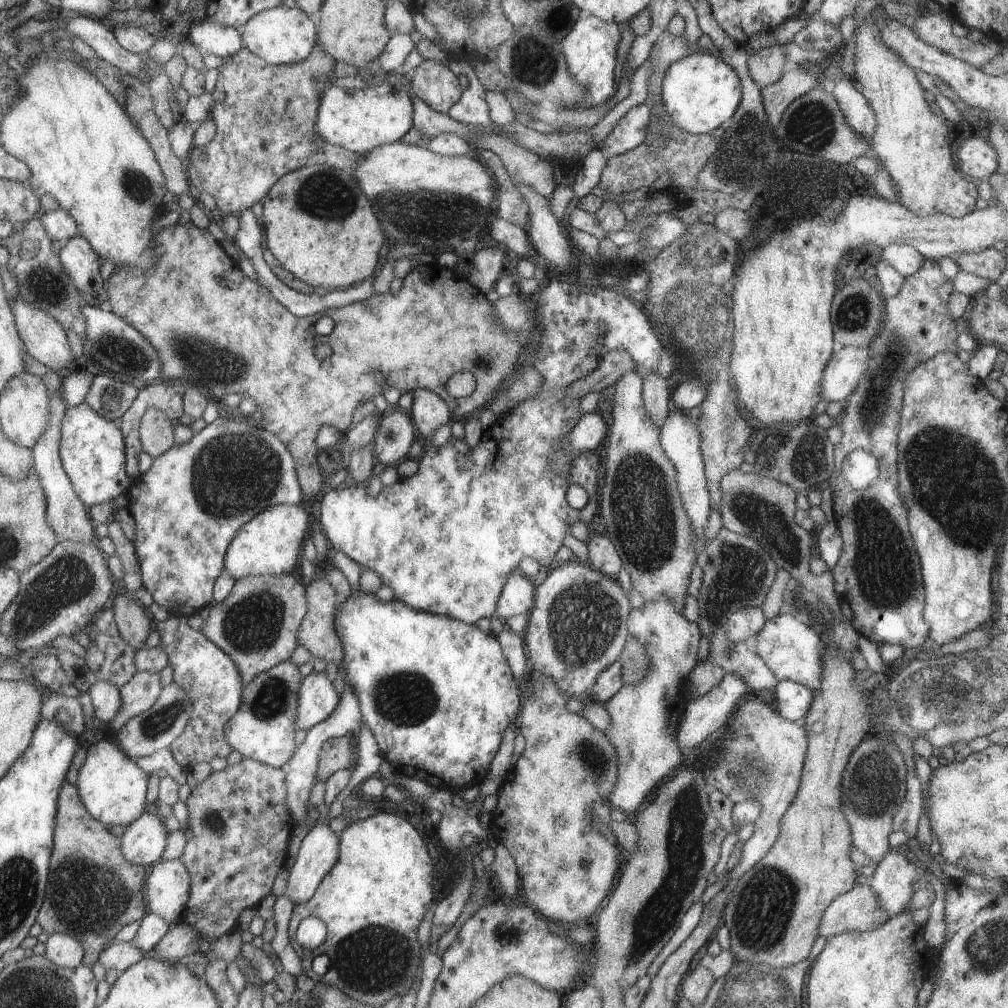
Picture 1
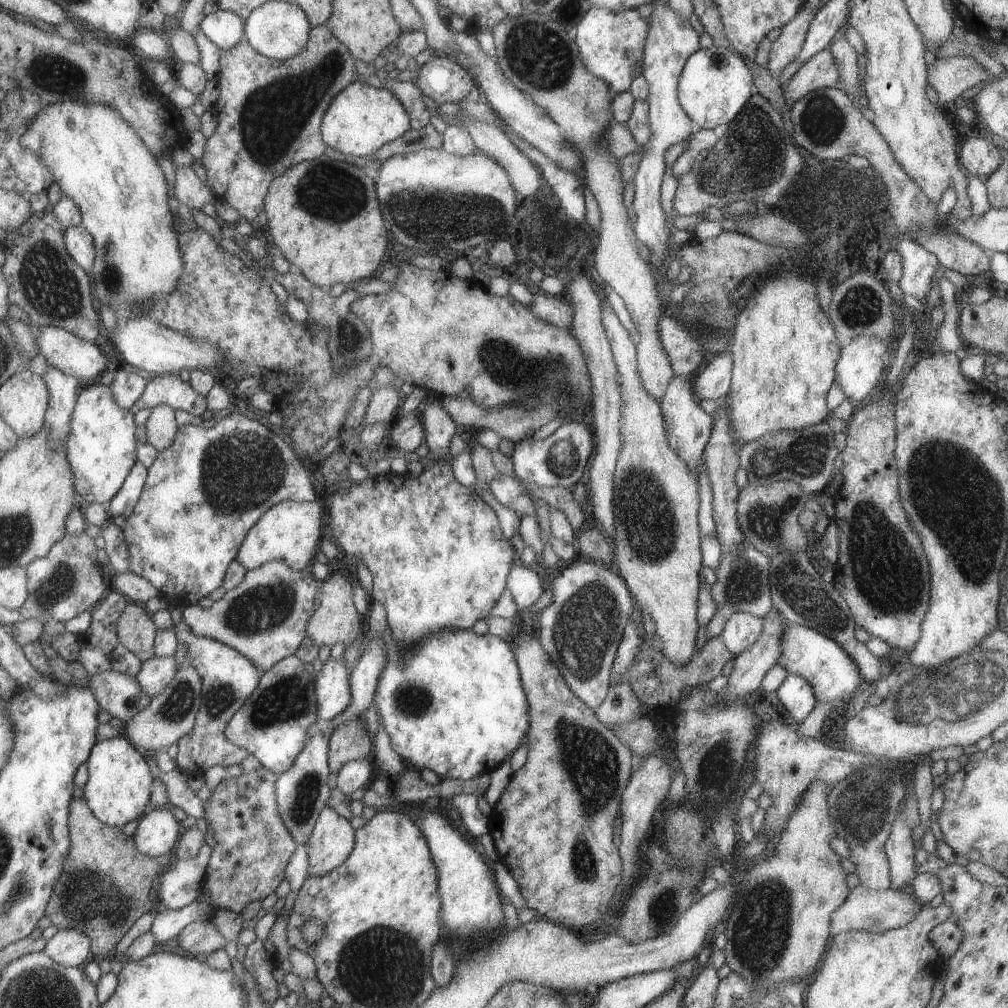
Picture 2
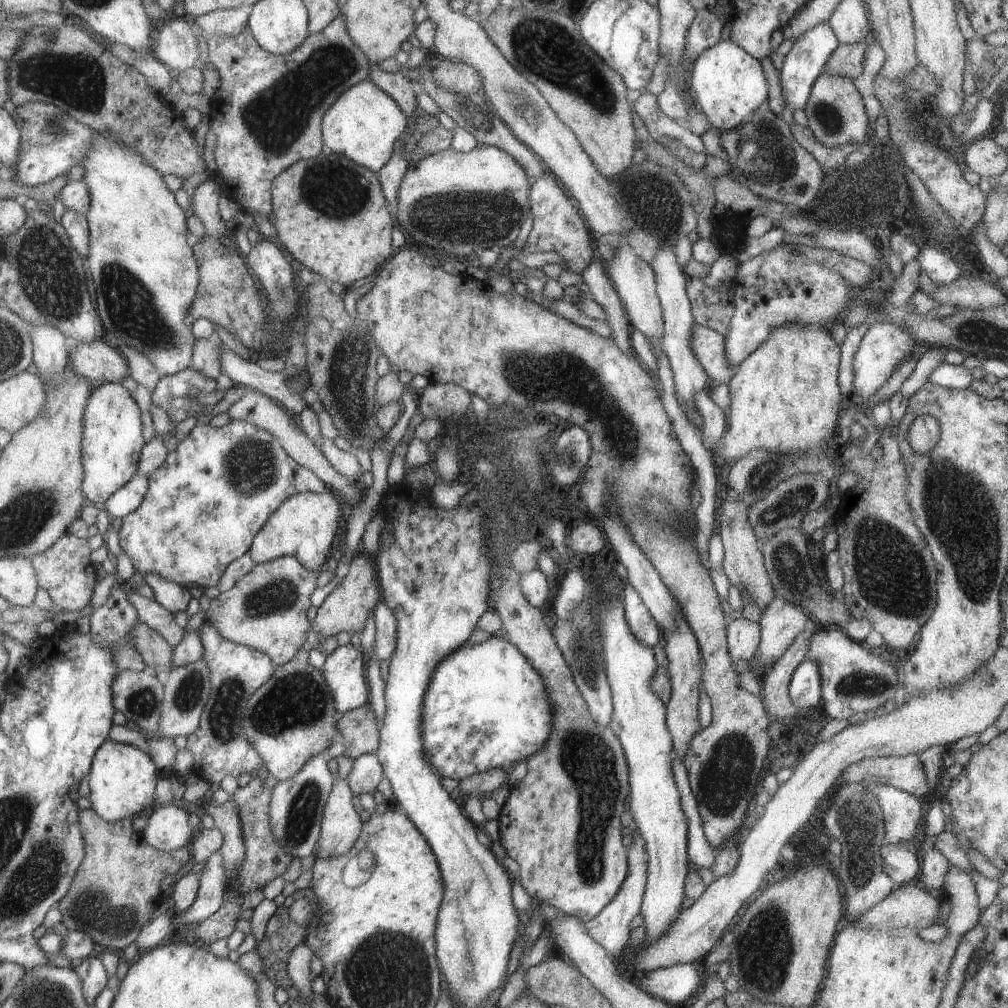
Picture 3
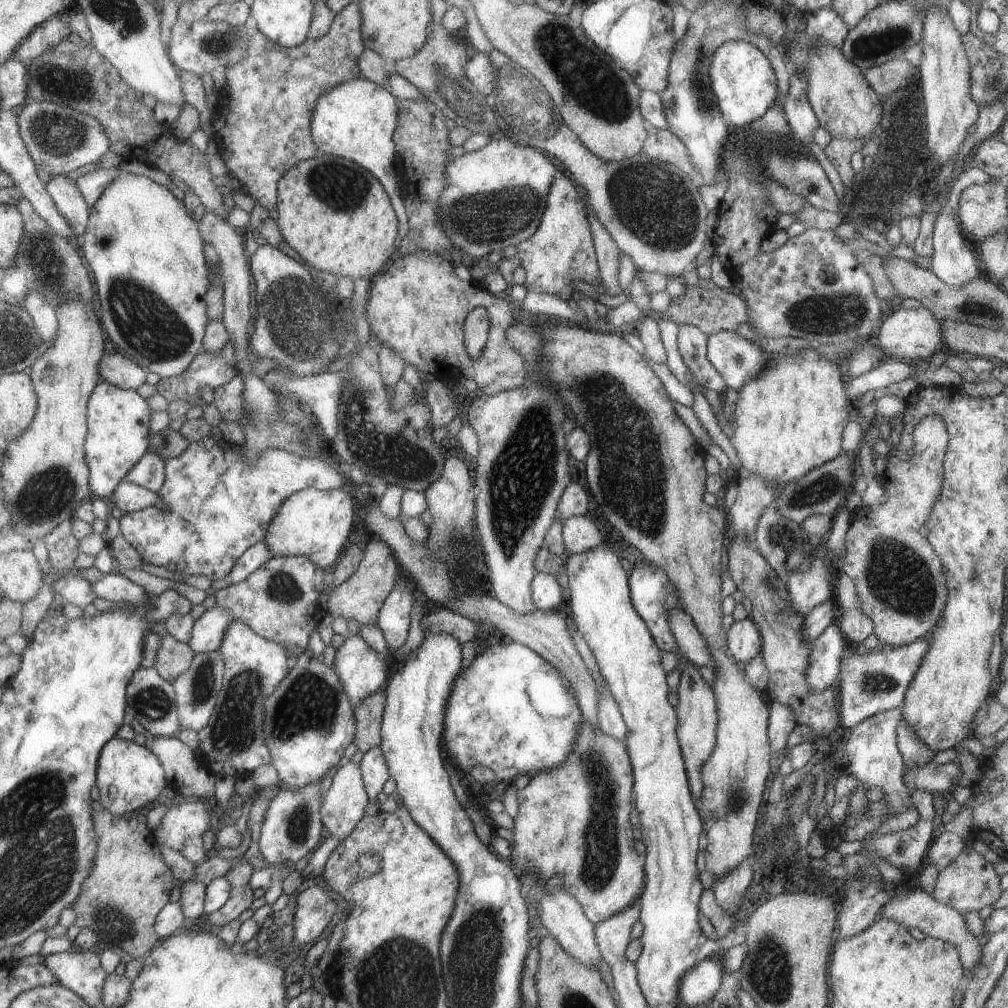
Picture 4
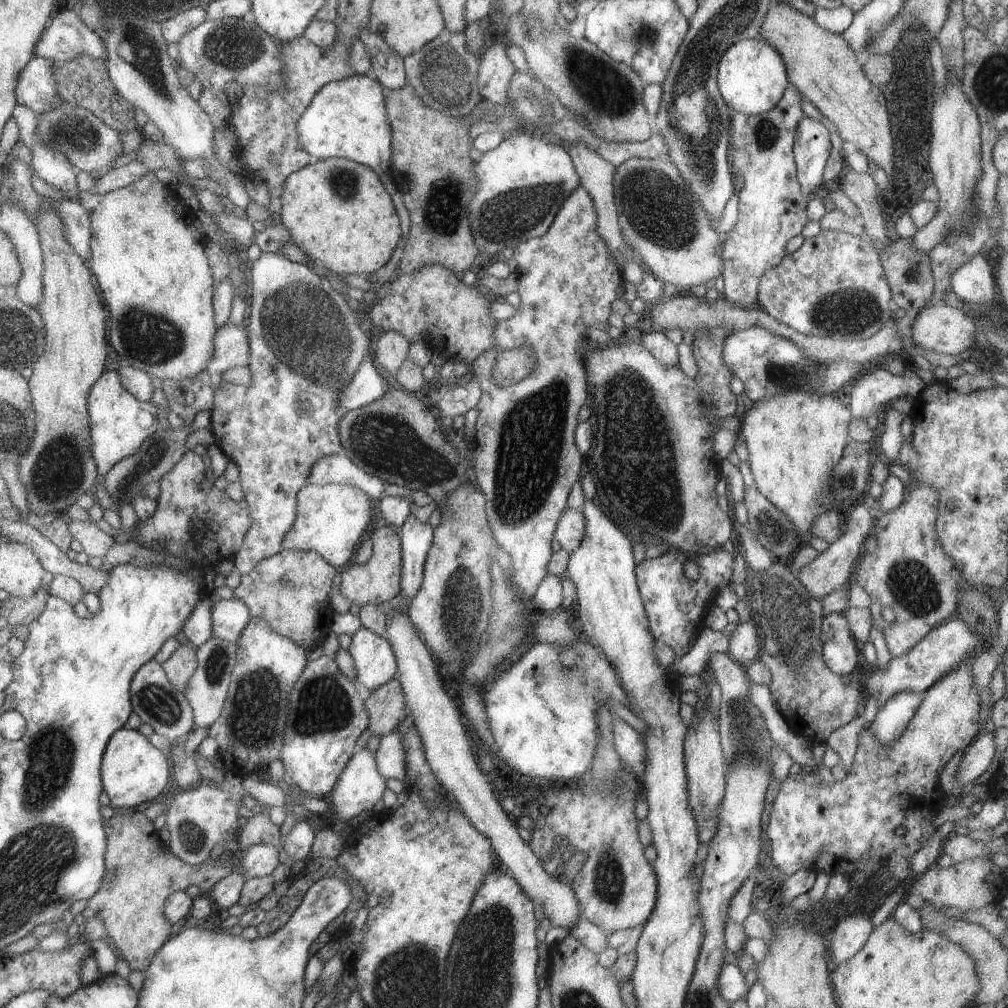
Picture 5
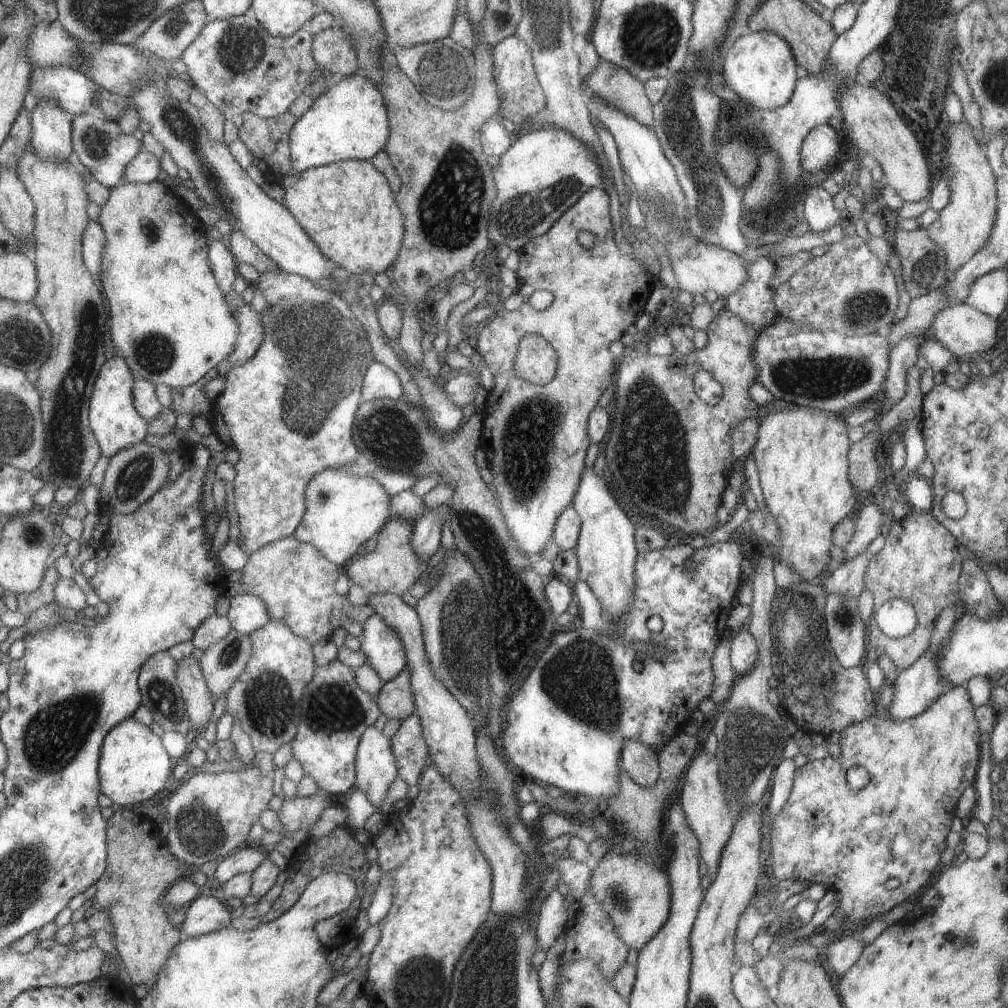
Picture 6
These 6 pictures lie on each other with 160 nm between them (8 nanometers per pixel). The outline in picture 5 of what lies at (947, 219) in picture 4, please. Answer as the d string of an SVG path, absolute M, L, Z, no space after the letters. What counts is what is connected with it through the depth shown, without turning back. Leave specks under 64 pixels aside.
M981 253L958 266L949 277L950 290L961 300L968 303L983 303L987 306L998 300L995 297L995 281L992 268Z

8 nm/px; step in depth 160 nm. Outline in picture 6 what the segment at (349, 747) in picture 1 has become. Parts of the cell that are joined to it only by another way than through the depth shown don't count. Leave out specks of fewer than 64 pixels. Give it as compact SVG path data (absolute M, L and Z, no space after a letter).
M404 668L394 679L384 682L373 696L375 704L388 720L400 722L414 714L409 675Z

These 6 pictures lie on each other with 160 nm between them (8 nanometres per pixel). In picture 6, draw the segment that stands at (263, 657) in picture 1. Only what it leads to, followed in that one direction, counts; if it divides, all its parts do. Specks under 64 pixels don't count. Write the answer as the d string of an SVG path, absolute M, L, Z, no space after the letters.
M288 536L264 547L258 548L249 555L241 571L239 583L244 593L258 596L265 605L271 619L282 620L295 636L305 639L311 646L318 640L327 639L345 619L362 622L371 615L377 615L369 604L352 607L345 597L339 597L334 584L339 575L339 567L329 562L312 544L299 542L295 537Z

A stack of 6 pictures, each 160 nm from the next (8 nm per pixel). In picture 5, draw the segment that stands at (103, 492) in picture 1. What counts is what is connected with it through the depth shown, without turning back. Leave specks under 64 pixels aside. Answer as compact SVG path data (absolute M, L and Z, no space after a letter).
M103 371L92 384L88 395L90 451L97 475L104 477L117 461L137 452L145 437L159 429L158 408L151 401L137 400L120 383L117 371Z

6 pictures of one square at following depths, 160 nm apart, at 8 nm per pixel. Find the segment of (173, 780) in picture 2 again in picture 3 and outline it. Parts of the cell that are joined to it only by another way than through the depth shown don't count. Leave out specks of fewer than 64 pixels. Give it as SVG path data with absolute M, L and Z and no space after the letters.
M215 850L215 852L205 860L203 869L199 873L200 878L198 880L197 896L195 900L193 900L193 904L191 904L187 910L183 910L183 912L172 911L172 917L177 917L177 924L174 925L174 931L176 927L183 926L183 924L187 926L187 924L201 923L205 918L208 918L213 912L221 908L221 904L223 904L223 892L225 892L226 888L221 862L223 862L223 860L219 850Z

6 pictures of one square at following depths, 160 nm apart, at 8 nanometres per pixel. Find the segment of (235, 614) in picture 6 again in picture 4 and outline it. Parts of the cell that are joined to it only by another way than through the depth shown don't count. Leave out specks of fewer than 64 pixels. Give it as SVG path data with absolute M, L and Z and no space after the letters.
M217 606L204 611L197 620L194 620L189 640L185 643L196 655L217 651L225 627L233 619L227 611Z

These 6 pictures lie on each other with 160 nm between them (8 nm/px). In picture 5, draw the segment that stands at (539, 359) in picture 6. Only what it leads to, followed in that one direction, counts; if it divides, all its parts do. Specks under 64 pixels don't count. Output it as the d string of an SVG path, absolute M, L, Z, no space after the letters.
M529 346L497 349L490 372L491 380L499 387L512 385L527 376L534 362L534 352Z

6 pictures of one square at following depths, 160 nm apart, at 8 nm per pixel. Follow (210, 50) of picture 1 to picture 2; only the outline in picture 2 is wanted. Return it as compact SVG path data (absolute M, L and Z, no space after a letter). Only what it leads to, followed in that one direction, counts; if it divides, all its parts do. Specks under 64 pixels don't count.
M213 8L210 14L204 15L201 24L199 24L199 29L205 37L220 50L229 50L229 48L233 48L237 42L244 40L243 20L227 10Z

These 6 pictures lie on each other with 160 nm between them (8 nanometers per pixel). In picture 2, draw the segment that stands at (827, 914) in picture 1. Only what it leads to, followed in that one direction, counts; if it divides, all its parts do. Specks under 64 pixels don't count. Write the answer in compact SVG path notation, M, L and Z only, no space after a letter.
M855 886L853 890L848 893L845 902L833 910L829 930L831 935L837 935L841 932L864 931L869 933L886 932L905 924L909 924L910 920L915 918L915 914L921 910L924 903L917 900L913 896L912 887L905 886L899 890L867 890L861 886Z

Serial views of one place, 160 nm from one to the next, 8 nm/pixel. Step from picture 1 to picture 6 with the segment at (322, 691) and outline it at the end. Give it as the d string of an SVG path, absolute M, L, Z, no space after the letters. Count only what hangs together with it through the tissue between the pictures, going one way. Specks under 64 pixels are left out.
M371 615L366 618L362 622L362 631L358 650L365 656L366 661L369 662L370 667L373 668L381 681L387 682L394 679L406 665L402 644L399 642L396 633L382 621L379 615Z

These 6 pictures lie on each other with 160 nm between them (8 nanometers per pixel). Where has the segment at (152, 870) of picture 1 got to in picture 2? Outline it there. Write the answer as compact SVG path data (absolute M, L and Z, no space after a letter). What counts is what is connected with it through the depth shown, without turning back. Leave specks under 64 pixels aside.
M203 841L197 856L173 859L159 878L158 907L178 910L188 906L202 891L205 868L211 850Z

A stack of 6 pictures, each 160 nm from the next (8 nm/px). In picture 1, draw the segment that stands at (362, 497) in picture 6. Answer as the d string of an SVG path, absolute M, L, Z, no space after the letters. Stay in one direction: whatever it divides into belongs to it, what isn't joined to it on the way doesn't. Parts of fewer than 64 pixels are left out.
M277 504L265 508L257 516L243 524L229 542L227 552L223 556L223 568L229 576L240 580L245 576L290 574L297 561L302 556L303 541L307 537L309 525L309 508L307 504L299 505Z

